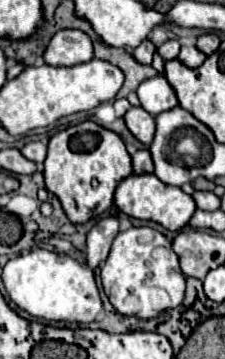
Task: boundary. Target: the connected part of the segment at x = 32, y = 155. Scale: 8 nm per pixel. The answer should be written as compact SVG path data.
M31 141L31 143L27 143L27 145L21 149L21 155L27 157L29 161L33 161L33 163L39 167L39 171L41 171L41 167L43 167L45 153L47 153L47 145L41 143L41 141Z

